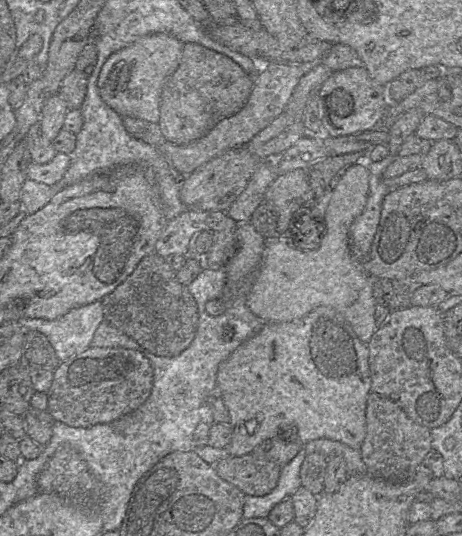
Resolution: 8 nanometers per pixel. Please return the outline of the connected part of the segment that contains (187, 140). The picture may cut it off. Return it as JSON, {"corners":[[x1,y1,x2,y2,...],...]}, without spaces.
{"corners":[[184,43,181,62,178,68,175,70,175,72,165,82,161,93,160,119,158,125,164,139,167,142,170,142,175,145,187,145,201,139,206,134,208,134,220,121,240,112,247,103,253,87,254,87,254,76,250,76,249,74,247,74,240,65,235,63,229,57,223,54,219,54,213,50,210,50,196,43]]}

